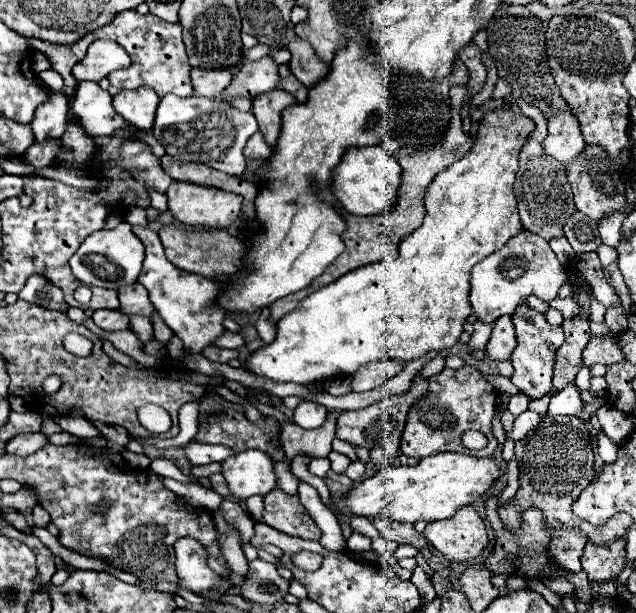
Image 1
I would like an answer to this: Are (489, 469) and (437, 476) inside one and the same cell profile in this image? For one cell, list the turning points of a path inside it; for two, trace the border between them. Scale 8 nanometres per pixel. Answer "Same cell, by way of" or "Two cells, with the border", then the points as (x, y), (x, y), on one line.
Same cell, by way of (463, 476)

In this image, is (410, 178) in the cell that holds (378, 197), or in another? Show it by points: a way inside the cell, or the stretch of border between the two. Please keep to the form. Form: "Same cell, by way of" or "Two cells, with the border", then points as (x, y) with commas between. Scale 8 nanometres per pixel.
Two cells, with the border (358, 216), (379, 215), (381, 212), (386, 212), (394, 207), (397, 201), (398, 189), (401, 185), (401, 166), (399, 166), (394, 156)

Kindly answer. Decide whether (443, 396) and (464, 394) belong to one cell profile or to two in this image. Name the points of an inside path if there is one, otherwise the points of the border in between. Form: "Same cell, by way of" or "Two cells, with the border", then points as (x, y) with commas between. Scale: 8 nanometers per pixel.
Same cell, by way of (453, 396)

